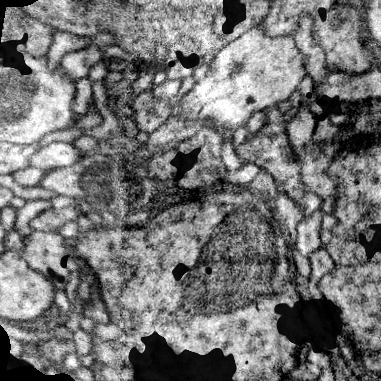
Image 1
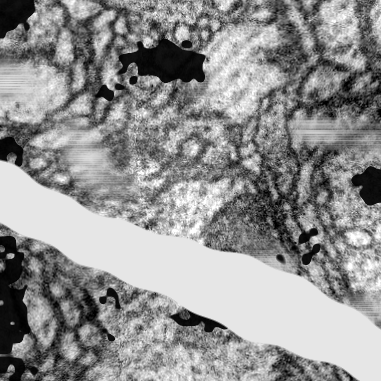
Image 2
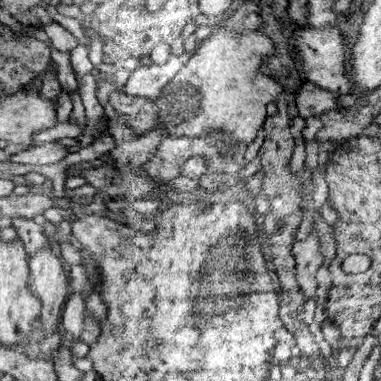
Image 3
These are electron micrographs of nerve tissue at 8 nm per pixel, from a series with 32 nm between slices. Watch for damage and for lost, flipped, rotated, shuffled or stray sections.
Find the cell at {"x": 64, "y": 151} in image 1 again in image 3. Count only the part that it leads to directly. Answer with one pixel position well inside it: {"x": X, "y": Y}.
{"x": 52, "y": 154}

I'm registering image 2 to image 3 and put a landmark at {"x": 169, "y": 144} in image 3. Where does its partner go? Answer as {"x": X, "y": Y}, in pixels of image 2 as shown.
{"x": 175, "y": 126}

